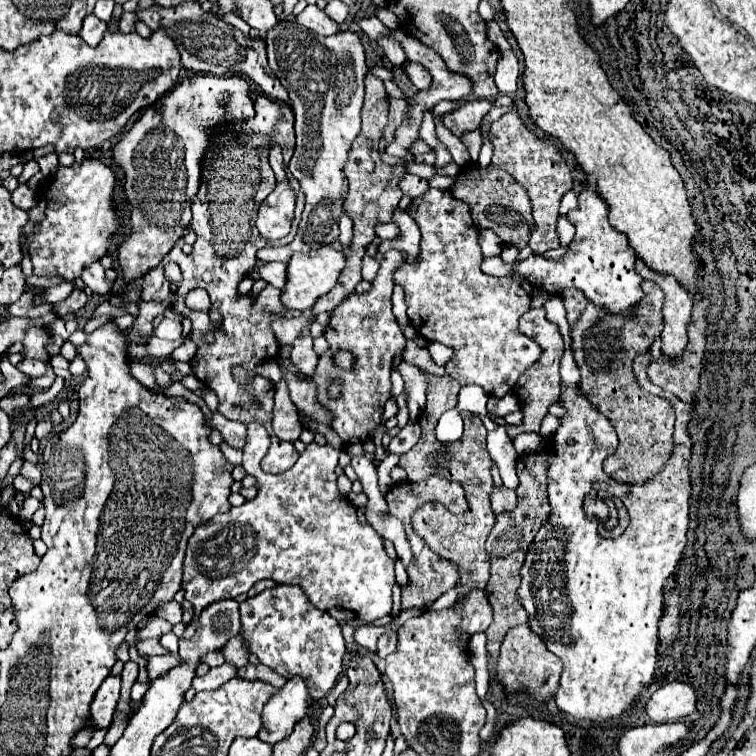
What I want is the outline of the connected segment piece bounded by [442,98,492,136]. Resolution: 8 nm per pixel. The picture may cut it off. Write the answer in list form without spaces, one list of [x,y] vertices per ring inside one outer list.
[[[470,100],[464,102],[460,108],[456,108],[454,112],[446,114],[442,118],[444,126],[450,128],[456,136],[462,136],[466,130],[474,130],[480,126],[482,118],[488,114],[488,110],[492,108],[492,100]]]

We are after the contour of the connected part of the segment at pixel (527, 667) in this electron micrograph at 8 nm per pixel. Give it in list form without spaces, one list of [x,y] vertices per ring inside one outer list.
[[[528,624],[516,626],[506,634],[504,644],[500,648],[498,676],[496,676],[498,684],[504,690],[532,694],[534,698],[548,702],[560,690],[560,674],[562,674],[562,660],[544,646],[542,636],[534,634]]]

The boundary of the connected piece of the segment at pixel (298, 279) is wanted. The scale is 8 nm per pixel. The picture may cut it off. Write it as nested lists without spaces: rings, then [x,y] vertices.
[[[332,246],[310,250],[308,254],[294,254],[288,262],[288,286],[282,290],[284,306],[288,306],[288,310],[306,310],[314,306],[320,296],[328,294],[336,286],[344,262],[344,254]]]

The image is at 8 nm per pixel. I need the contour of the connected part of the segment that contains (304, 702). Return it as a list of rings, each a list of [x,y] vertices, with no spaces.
[[[292,676],[286,686],[272,696],[268,706],[264,706],[264,730],[260,730],[260,738],[276,744],[292,734],[294,726],[312,708],[312,702],[306,682],[300,676]]]

